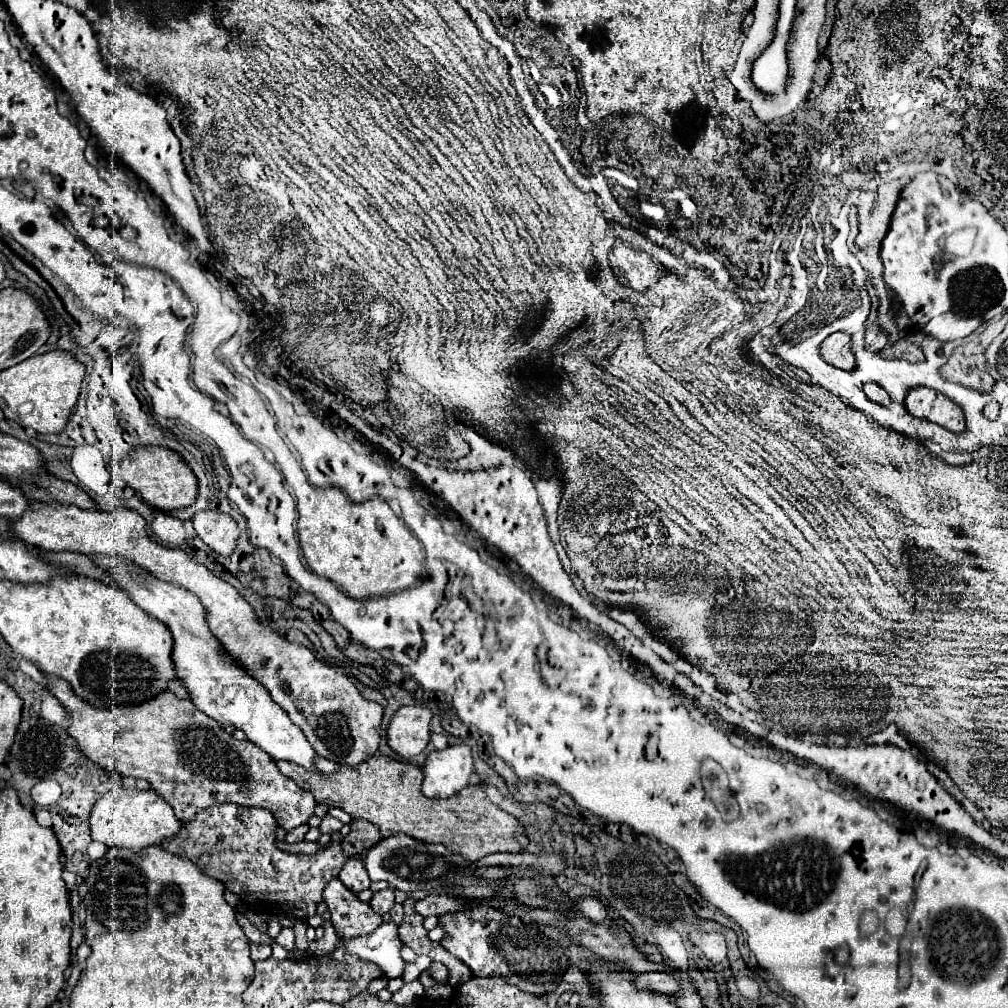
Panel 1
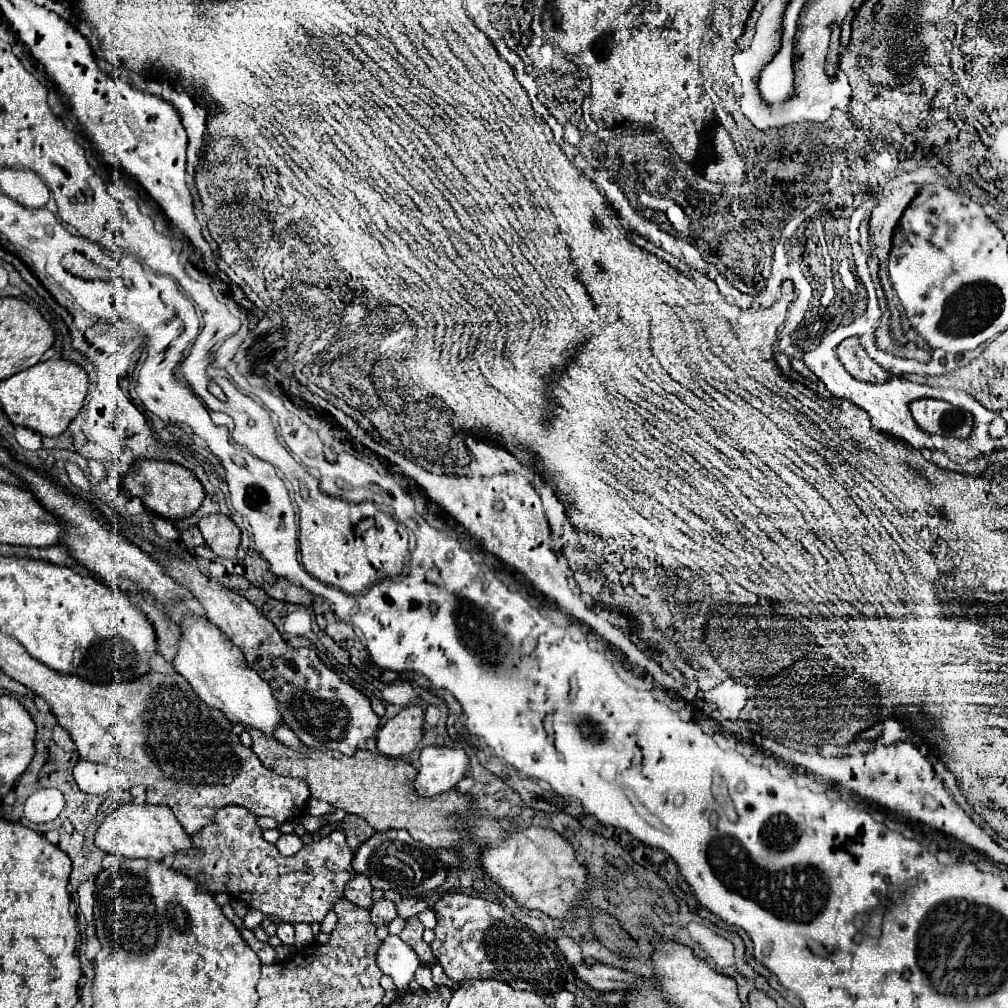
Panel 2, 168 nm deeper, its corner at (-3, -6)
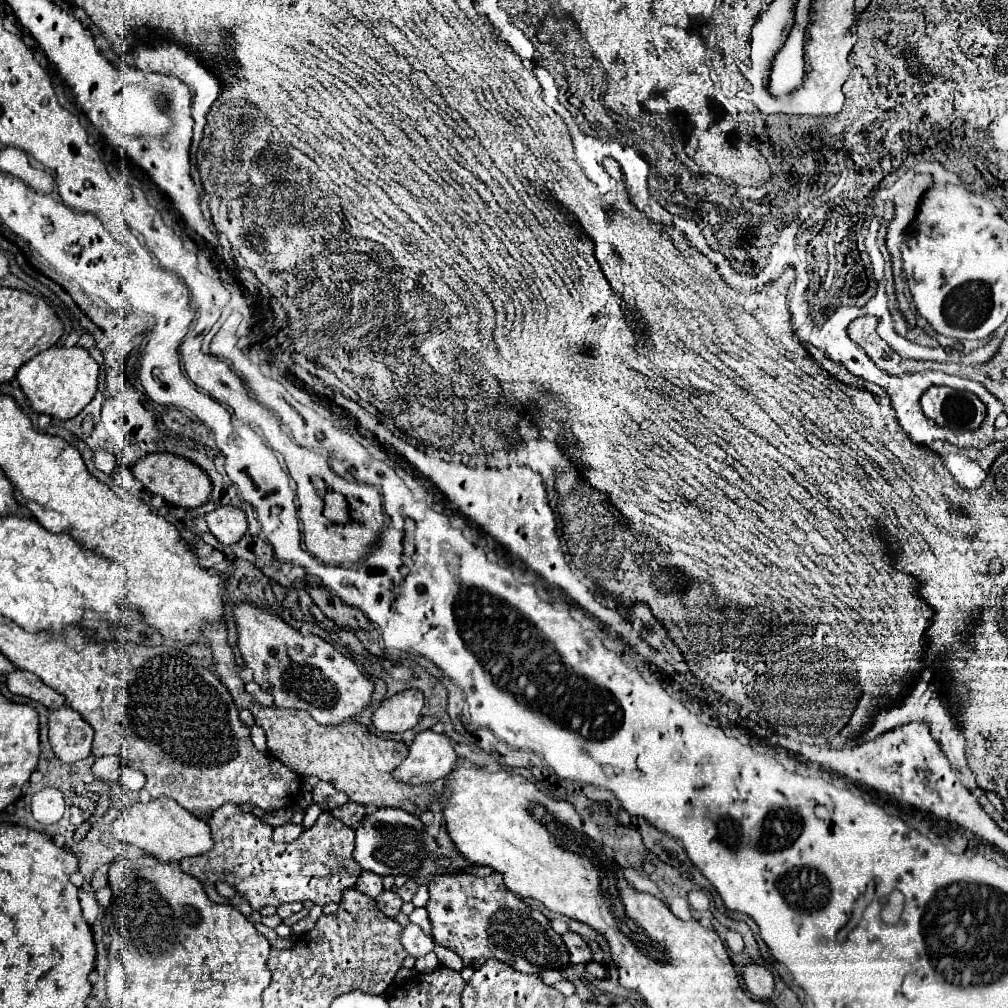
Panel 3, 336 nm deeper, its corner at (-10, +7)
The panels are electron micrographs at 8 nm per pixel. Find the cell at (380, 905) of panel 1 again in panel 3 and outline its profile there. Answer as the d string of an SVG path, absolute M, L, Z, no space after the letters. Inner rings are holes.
M383 890L383 892L375 898L375 902L377 902L379 910L381 910L385 916L389 916L389 918L395 918L395 916L399 914L399 910L401 910L401 904L403 904L403 900L399 900L399 894L397 894L395 890Z

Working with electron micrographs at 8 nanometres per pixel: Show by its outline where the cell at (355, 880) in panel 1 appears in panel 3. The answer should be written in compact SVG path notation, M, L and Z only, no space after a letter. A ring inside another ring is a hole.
M363 870L361 876L359 876L359 880L357 880L357 884L355 884L355 888L357 888L359 892L375 898L379 892L383 892L381 876L379 876L379 874L373 874L373 872L369 872L369 870Z

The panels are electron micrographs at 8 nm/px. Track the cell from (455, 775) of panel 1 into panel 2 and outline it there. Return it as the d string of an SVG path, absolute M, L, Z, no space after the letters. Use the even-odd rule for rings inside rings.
M428 745L420 751L414 789L420 797L434 797L456 787L468 771L468 755L462 749Z

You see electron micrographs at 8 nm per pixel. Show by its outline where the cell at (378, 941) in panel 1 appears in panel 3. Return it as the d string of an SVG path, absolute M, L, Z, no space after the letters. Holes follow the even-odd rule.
M411 922L403 928L399 940L401 940L405 952L407 952L409 956L413 956L413 958L421 958L421 956L429 954L429 952L435 948L433 938L427 938L427 936L423 934L423 930L421 930L419 926L411 924Z

